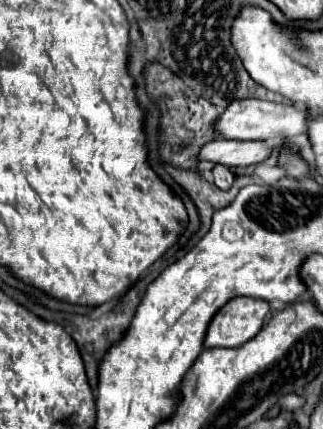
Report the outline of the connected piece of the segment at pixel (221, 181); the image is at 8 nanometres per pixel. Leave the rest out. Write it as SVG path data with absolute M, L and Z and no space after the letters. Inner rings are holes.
M217 164L213 168L213 176L215 176L217 188L221 188L221 190L229 190L231 188L231 184L233 184L233 172L231 172L231 168L227 168L223 164Z

